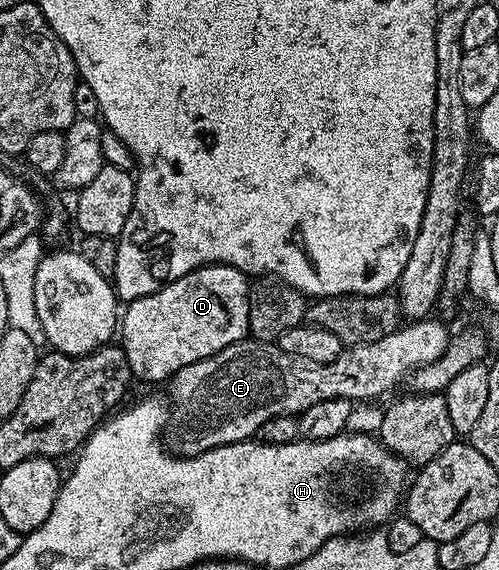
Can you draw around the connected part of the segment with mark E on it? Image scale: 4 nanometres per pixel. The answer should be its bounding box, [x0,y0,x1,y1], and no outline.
[168,319,450,456]

